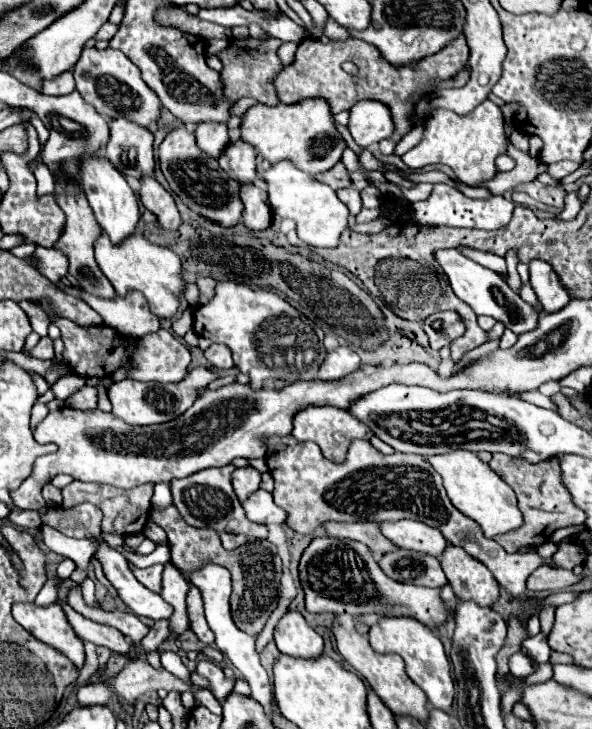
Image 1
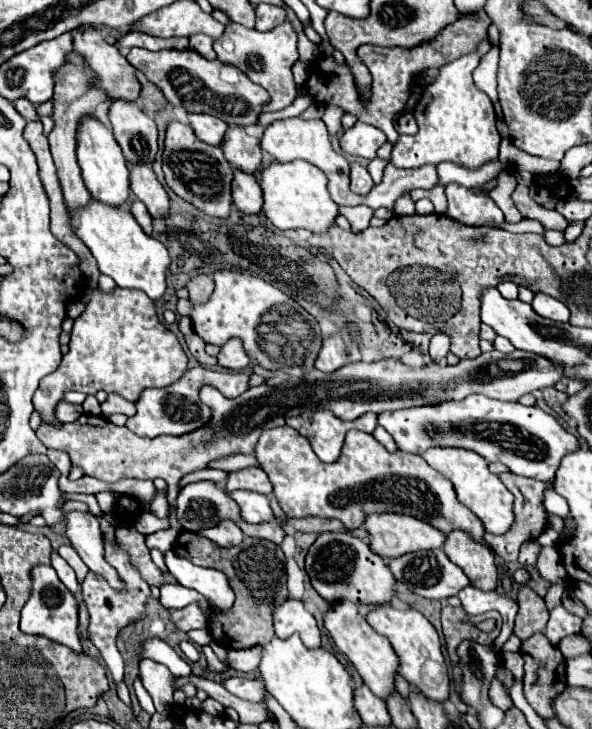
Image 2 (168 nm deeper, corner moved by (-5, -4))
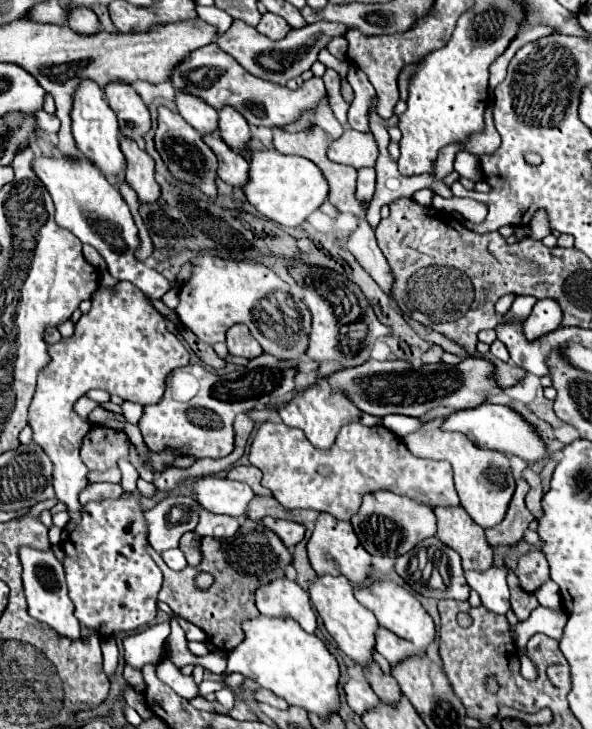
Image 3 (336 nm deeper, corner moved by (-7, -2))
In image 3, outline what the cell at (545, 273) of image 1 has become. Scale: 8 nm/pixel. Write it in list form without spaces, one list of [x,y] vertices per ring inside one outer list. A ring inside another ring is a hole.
[[[543,298],[543,300],[537,300],[537,304],[533,306],[533,312],[525,320],[523,330],[529,338],[539,338],[555,330],[561,324],[561,320],[563,320],[563,310],[559,302],[555,302],[553,298]]]

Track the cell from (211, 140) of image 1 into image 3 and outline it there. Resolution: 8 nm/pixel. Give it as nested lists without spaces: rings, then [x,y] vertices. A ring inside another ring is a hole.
[[[177,92],[177,110],[201,136],[213,134],[219,128],[217,112],[207,106],[201,98]]]

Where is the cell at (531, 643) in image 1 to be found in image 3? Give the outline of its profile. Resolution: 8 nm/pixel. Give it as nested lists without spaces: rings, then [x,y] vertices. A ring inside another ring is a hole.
[[[545,582],[539,590],[535,590],[535,596],[541,606],[551,608],[551,610],[561,610],[561,596],[559,596],[559,586],[555,582]]]

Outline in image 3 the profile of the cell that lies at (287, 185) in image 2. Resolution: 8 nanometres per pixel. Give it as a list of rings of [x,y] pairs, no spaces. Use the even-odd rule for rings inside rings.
[[[263,150],[251,156],[249,184],[243,192],[259,214],[285,228],[295,228],[327,200],[329,184],[319,166],[311,160],[301,156],[283,156],[277,150]]]

